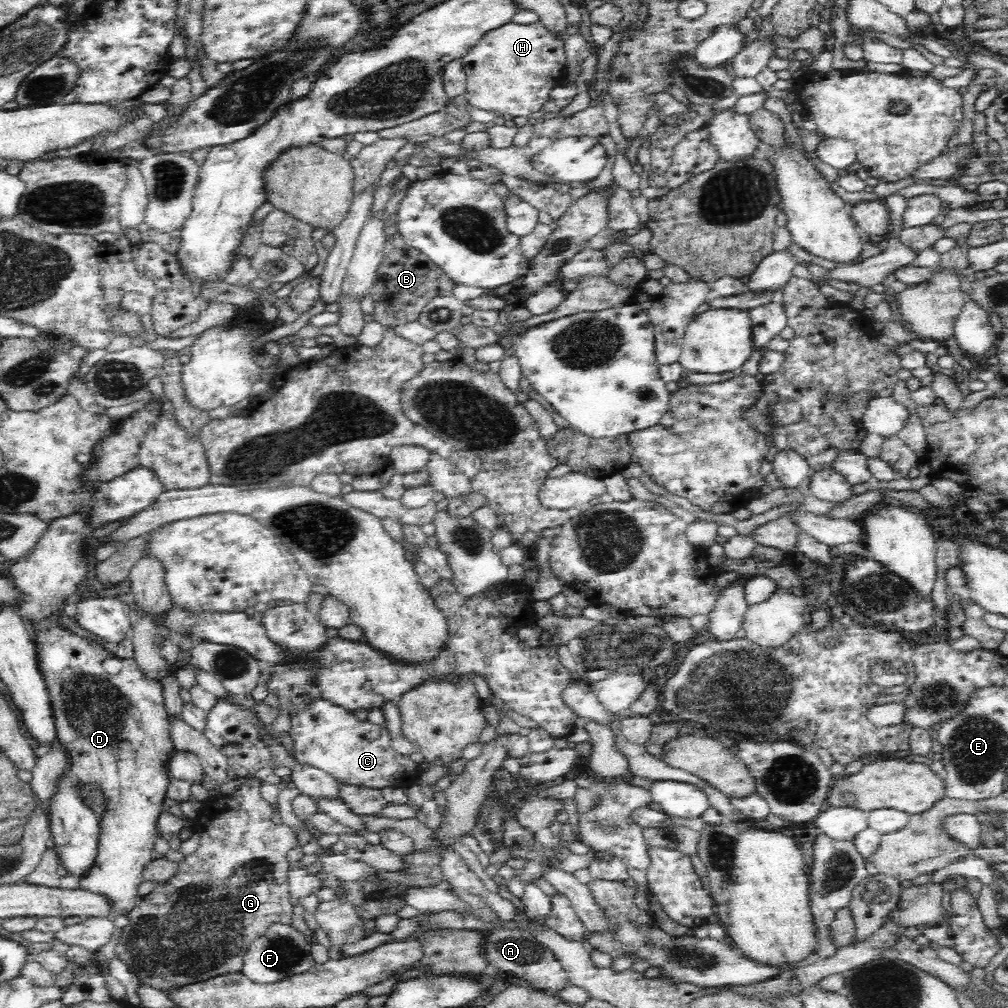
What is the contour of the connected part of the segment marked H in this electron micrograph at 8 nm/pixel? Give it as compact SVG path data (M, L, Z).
M510 22L500 28L486 33L469 51L460 58L467 72L467 86L464 94L472 106L491 110L498 116L525 116L536 112L549 99L549 92L555 86L562 84L562 73L565 66L566 53L564 39L558 38L546 31L540 22L530 25L520 25Z

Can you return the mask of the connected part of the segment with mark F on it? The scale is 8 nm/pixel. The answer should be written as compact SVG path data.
M275 922L268 926L264 934L250 945L241 972L253 982L272 984L293 974L306 972L315 964L311 944L306 935L295 929L292 924Z

